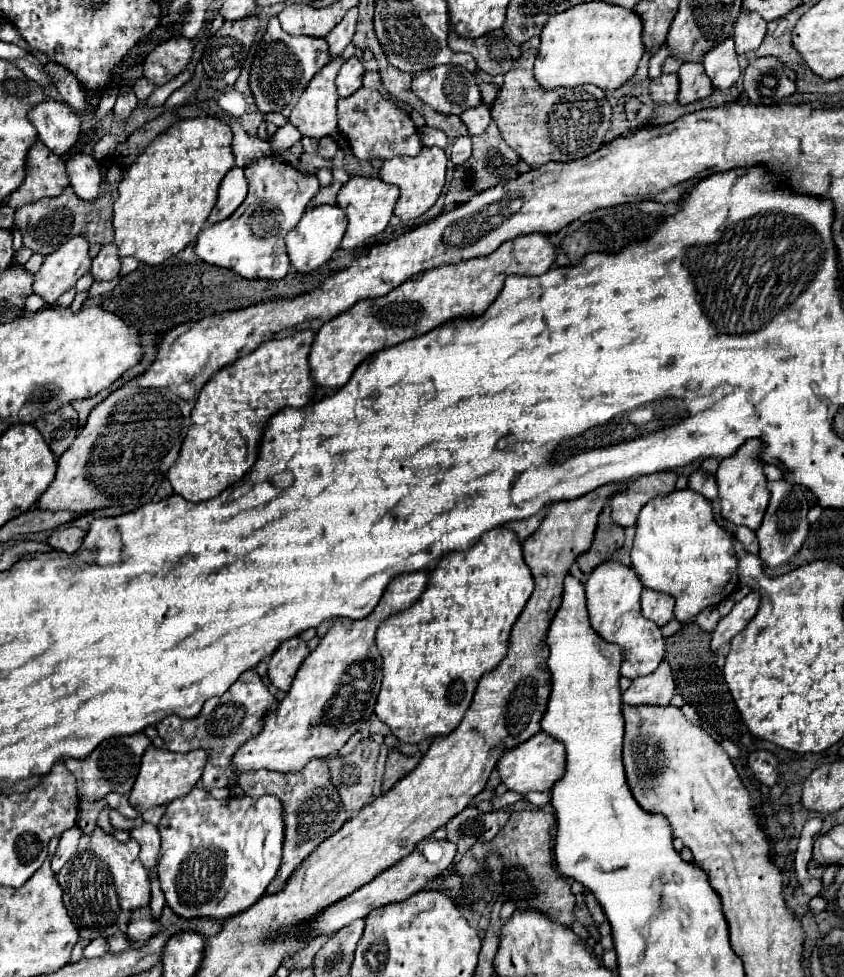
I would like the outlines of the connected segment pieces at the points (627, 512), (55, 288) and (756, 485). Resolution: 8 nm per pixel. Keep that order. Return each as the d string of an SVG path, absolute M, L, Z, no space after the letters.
M662 471L662 473L652 473L652 477L640 477L636 481L630 481L628 491L618 493L610 499L612 519L624 529L634 527L640 509L654 497L672 493L676 479L678 479L676 473Z
M72 237L72 241L64 243L56 253L50 253L34 275L32 291L54 305L64 291L72 289L76 281L90 271L92 261L88 247L84 237Z
M748 441L744 447L724 459L718 467L716 481L718 481L718 491L720 491L720 503L722 503L722 517L730 521L732 525L744 525L752 531L756 531L762 523L764 511L768 507L770 491L766 489L766 477L764 477L764 463L756 457L756 453L762 449L758 441Z

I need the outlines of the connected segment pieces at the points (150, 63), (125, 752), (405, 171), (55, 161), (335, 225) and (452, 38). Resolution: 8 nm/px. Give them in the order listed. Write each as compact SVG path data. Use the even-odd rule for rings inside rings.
M176 35L164 43L160 43L146 59L144 59L144 75L156 85L164 85L174 79L192 59L194 47L182 35Z
M136 733L136 735L106 739L84 759L66 757L64 765L74 773L76 781L78 781L80 799L98 801L98 799L106 797L112 791L122 793L122 795L130 793L130 789L136 781L136 773L140 769L140 759L142 759L144 751L148 749L148 745L150 745L150 739L144 733Z
M424 147L422 153L418 157L408 157L408 155L400 155L400 157L392 157L388 161L384 161L380 177L384 183L394 183L400 189L400 197L396 201L394 213L402 219L402 221L412 221L418 219L420 215L424 215L440 197L442 189L444 189L444 181L446 181L446 155L440 147Z
M38 141L28 155L24 185L10 195L8 205L18 209L44 197L58 197L68 185L70 181L64 169L64 159L56 157L52 151L48 151L46 145L42 145L42 141Z
M318 205L312 211L306 211L300 223L294 229L290 229L284 237L292 267L300 273L306 273L324 265L332 257L332 253L340 247L344 231L346 231L346 215L338 205Z
M502 29L488 33L478 39L462 39L454 31L448 35L448 45L454 51L470 53L476 59L478 69L490 75L504 75L514 65L516 57L520 57L520 47L508 41Z

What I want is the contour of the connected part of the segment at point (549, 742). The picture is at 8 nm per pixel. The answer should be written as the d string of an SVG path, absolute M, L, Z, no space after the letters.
M544 731L536 733L526 743L506 751L500 757L498 767L496 767L496 771L502 777L502 783L506 783L506 787L510 791L516 791L520 795L530 793L530 791L550 791L552 785L556 785L556 781L560 781L560 777L564 775L564 769L566 769L566 749L564 749L564 745Z

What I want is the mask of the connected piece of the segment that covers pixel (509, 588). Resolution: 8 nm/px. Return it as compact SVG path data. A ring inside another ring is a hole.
M506 527L490 529L468 551L454 551L440 559L430 573L430 583L422 597L408 609L392 613L376 633L382 655L382 689L374 713L384 721L392 735L404 743L420 743L428 737L450 735L462 721L478 679L492 671L508 653L510 631L534 591L534 579L522 559L522 545L514 531Z

